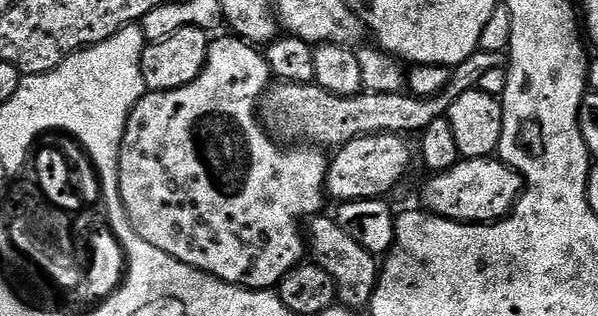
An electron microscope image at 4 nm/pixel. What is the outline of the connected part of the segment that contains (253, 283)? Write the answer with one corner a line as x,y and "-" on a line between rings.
235,36
227,37
220,38
217,42
215,39
209,45
206,64
193,82
182,88
145,93
132,108
124,129
124,139
120,145
120,195
134,232
138,232
138,236
142,236
146,244
154,244
154,248
162,248
162,252
174,256
182,264
193,266
195,270
209,274
211,278
235,286
245,286
248,290
272,290
279,287
286,272
290,272
305,261
306,234
302,229
302,222
300,226
300,218
311,220
323,211
320,209
324,206
324,198
326,199
329,159
323,149
312,144
292,144
289,145
289,150
283,150
280,147
283,145
268,133
263,121
258,117
258,103
273,81
272,69
268,66
267,57
261,51
259,54
256,51
259,49
253,43

